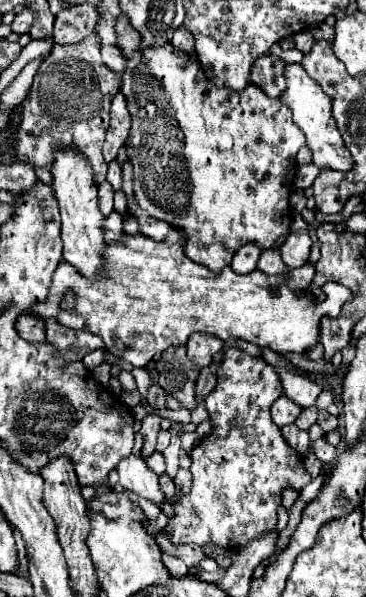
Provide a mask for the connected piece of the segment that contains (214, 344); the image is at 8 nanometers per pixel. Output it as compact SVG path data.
M195 332L189 336L189 342L185 346L187 346L187 356L191 358L191 362L195 362L199 368L205 368L211 364L213 354L223 348L223 340L211 334Z

